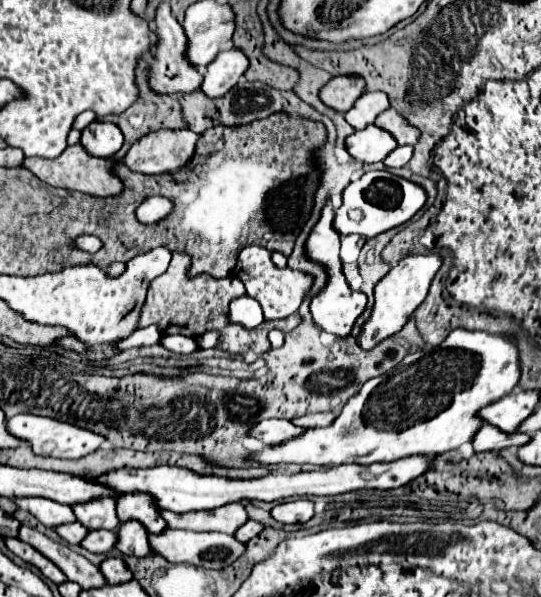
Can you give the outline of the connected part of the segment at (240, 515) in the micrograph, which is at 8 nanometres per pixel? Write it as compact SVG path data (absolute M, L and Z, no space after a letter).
M241 503L221 505L209 511L193 511L193 513L171 513L163 511L167 527L171 529L187 529L187 531L221 531L227 535L235 535L235 531L247 523L249 515Z

